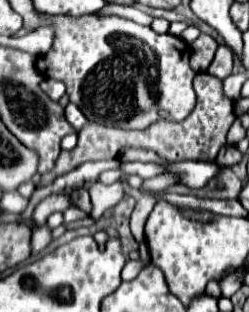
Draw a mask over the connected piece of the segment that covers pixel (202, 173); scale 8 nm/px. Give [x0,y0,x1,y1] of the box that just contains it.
[168,161,220,189]

